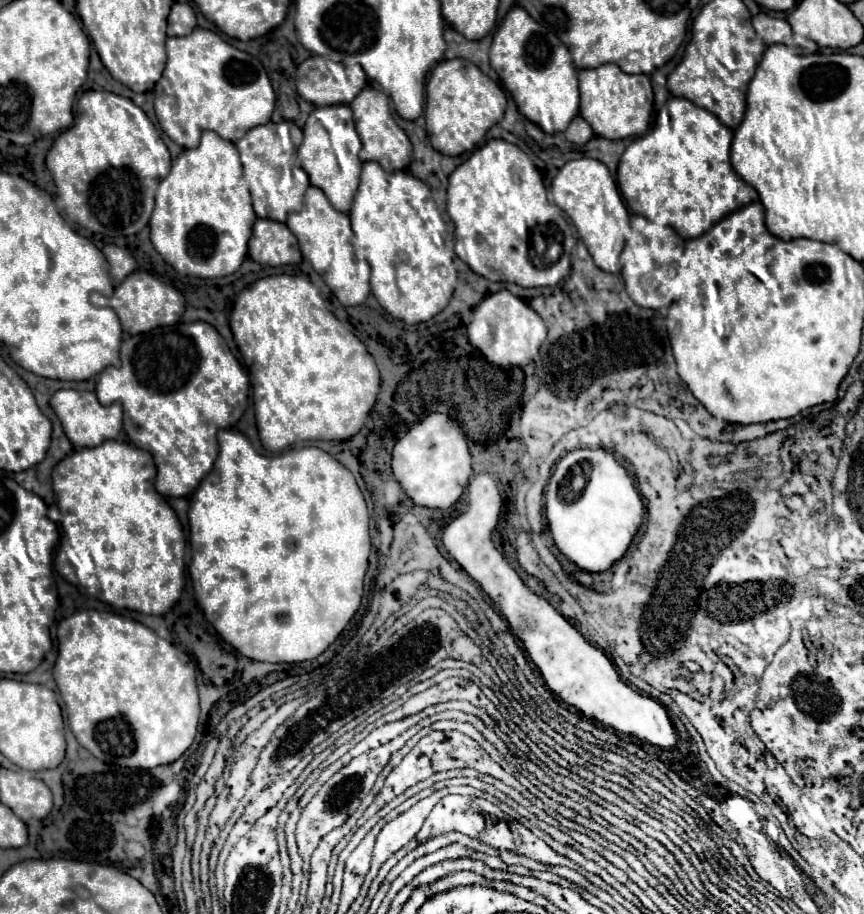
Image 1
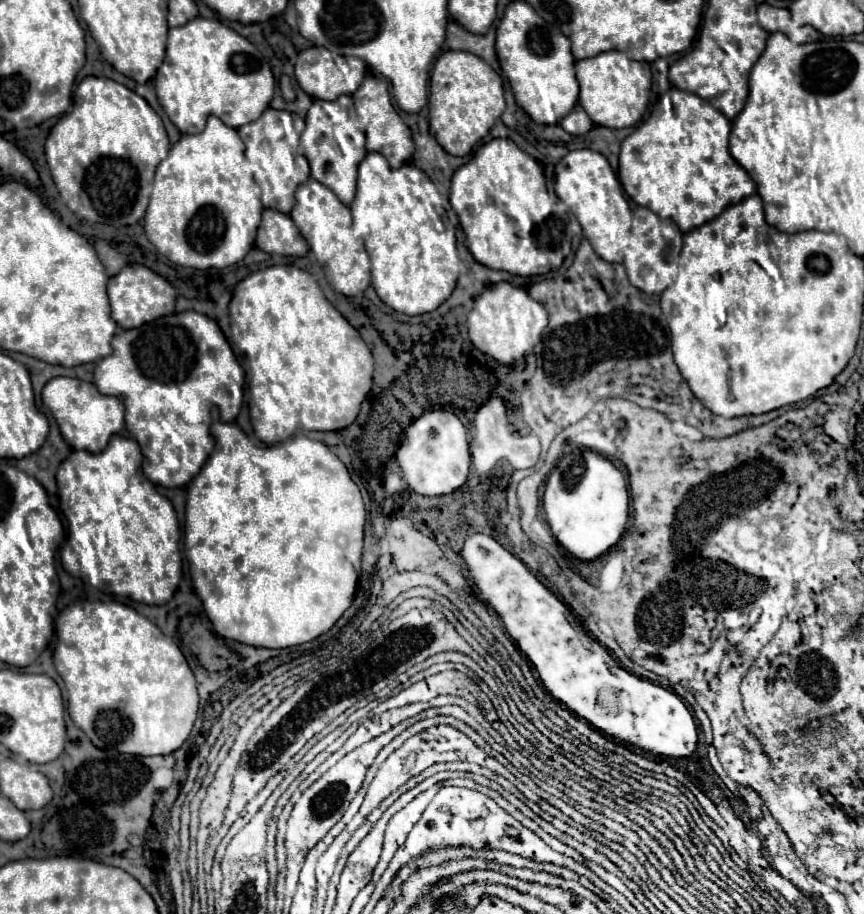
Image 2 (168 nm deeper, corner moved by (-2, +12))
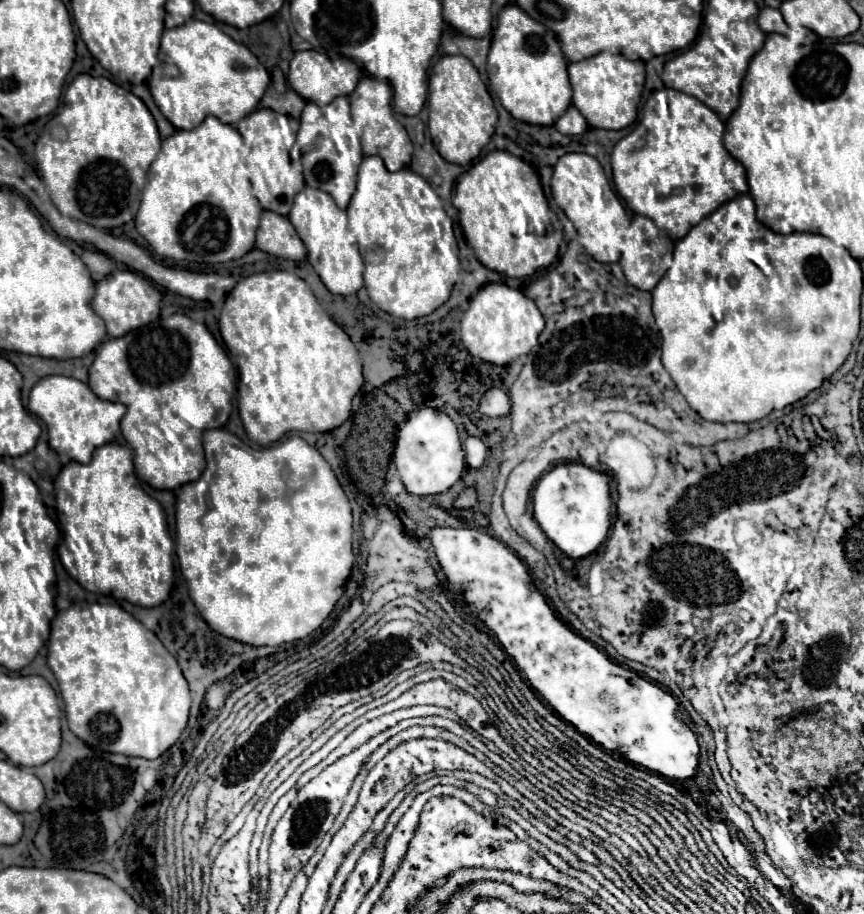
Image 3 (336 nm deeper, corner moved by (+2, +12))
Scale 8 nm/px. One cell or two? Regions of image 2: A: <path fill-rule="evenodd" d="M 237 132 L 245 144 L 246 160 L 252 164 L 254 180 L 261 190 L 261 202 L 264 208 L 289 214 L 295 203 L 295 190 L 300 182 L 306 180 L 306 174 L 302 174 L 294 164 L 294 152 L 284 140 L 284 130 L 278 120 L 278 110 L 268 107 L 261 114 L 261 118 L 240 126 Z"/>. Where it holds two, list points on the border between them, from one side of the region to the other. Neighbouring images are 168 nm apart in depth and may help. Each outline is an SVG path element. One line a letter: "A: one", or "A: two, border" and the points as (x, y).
A: one

